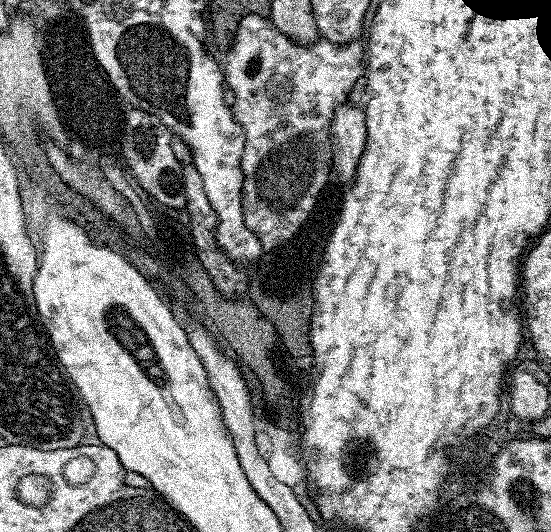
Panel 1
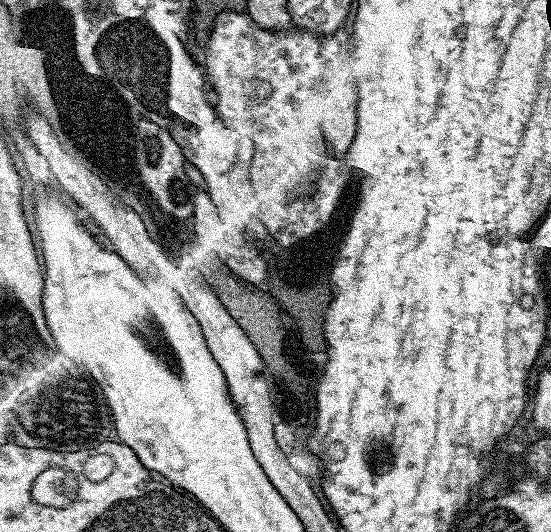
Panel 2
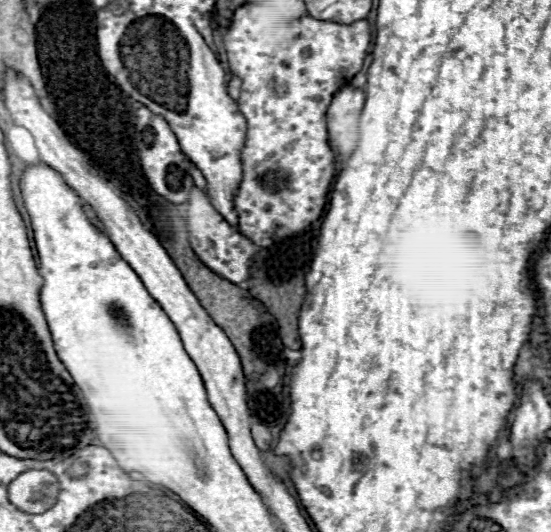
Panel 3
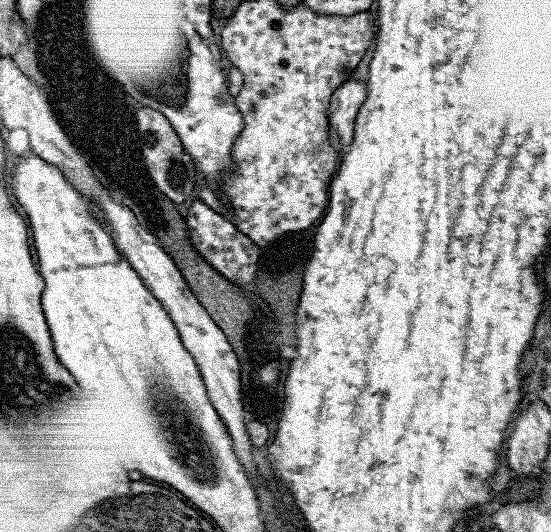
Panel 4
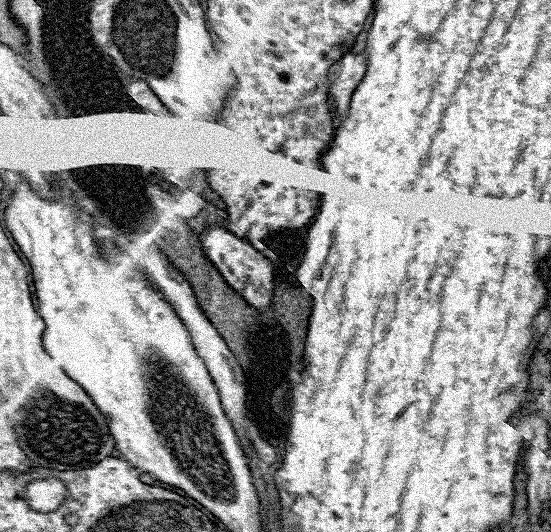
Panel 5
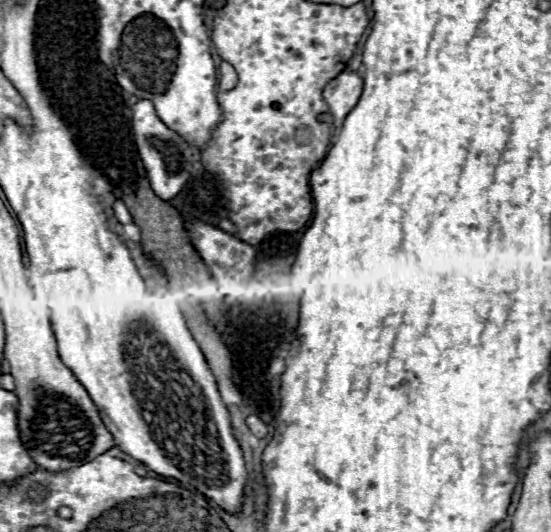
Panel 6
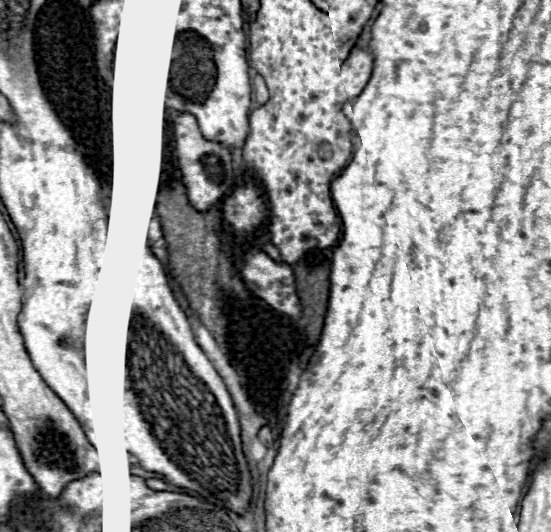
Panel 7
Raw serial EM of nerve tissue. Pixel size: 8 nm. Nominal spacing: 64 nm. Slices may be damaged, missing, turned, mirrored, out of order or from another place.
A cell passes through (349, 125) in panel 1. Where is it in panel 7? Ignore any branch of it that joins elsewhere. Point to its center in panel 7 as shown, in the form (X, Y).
(352, 79)

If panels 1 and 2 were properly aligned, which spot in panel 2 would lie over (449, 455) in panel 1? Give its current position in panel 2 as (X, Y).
(470, 453)

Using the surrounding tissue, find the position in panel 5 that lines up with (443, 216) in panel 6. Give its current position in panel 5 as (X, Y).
(449, 187)

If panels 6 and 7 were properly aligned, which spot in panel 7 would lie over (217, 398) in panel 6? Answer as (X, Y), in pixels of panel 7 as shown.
(234, 414)

